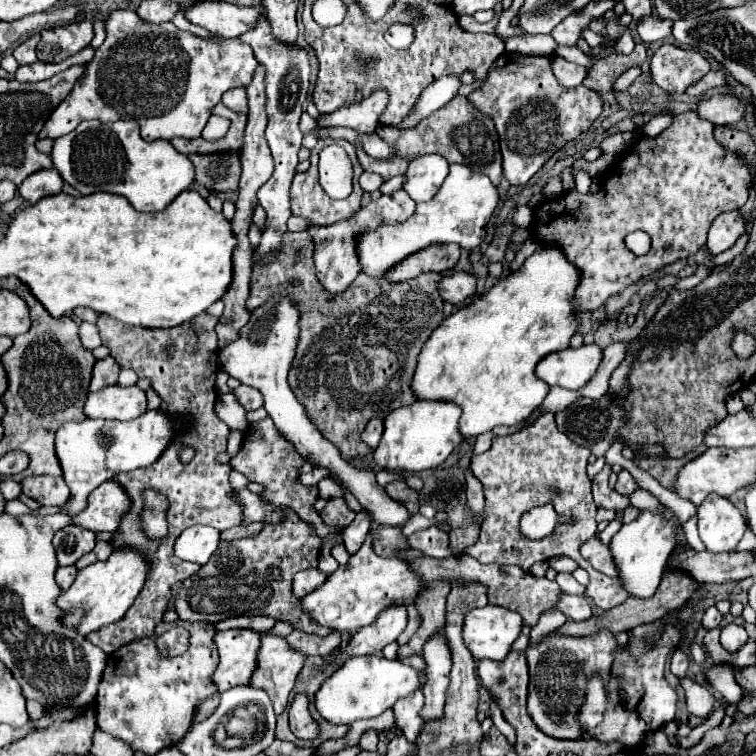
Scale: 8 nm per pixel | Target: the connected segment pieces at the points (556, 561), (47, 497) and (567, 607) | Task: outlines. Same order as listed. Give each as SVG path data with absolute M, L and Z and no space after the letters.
M558 556L558 558L552 558L548 562L556 572L574 572L578 568L578 564L572 560L572 558L566 558L566 556Z
M50 476L26 478L22 480L22 488L24 488L24 494L38 500L40 504L62 506L70 496L70 490L64 478L50 478Z
M560 594L558 598L558 610L562 610L568 618L580 622L592 616L590 604L586 600L586 596L578 596L578 594Z

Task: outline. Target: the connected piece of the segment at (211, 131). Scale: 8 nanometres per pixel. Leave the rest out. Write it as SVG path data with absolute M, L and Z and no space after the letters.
M212 116L212 118L208 120L208 124L206 124L206 128L204 128L202 136L204 136L204 138L208 138L208 140L218 140L218 138L224 138L224 136L226 136L226 130L230 128L230 124L228 124L228 122L230 122L228 118L222 118L222 116Z

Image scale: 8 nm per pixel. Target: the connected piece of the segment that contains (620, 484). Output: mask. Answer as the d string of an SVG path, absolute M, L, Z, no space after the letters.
M622 470L618 474L618 482L616 482L616 490L620 494L632 494L634 490L638 490L638 482L632 478L632 474L628 470Z

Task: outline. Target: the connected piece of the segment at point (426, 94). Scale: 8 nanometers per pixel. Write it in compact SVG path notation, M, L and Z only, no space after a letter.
M444 76L434 81L423 90L413 112L397 128L413 128L450 102L456 96L460 86L461 78L457 76Z

